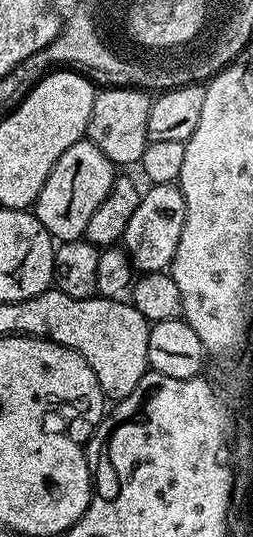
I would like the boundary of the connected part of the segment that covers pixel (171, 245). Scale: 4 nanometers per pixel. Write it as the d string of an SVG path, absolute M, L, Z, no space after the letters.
M154 183L140 196L140 204L130 217L122 238L122 246L131 259L133 268L137 272L147 273L150 271L163 271L171 268L172 258L178 249L178 237L182 237L182 225L186 221L186 201L176 183Z

